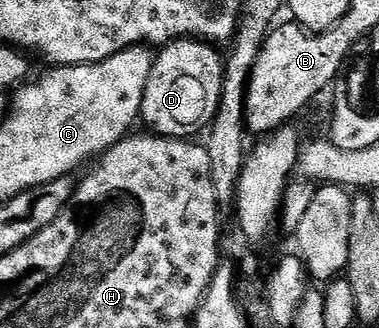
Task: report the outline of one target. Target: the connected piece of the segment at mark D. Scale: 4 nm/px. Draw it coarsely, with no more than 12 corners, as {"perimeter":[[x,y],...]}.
{"perimeter":[[212,43],[156,53],[140,123],[193,138],[212,124],[225,61]]}

